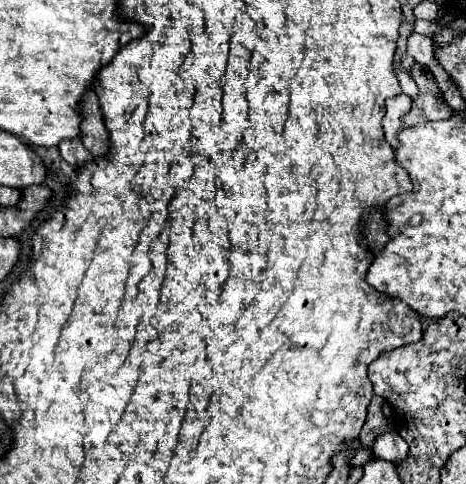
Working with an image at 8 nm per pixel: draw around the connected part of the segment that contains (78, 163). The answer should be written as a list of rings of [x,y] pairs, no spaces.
[[[65,140],[59,144],[59,152],[63,160],[67,160],[75,170],[79,170],[83,164],[87,164],[93,156],[87,152],[87,148],[81,144],[81,140]]]

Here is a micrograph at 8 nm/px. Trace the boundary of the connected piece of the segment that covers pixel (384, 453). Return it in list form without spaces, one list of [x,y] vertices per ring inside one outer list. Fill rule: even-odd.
[[[391,430],[391,432],[377,436],[377,440],[373,444],[373,454],[375,454],[375,458],[381,458],[381,460],[403,462],[409,458],[409,446],[395,430]]]

